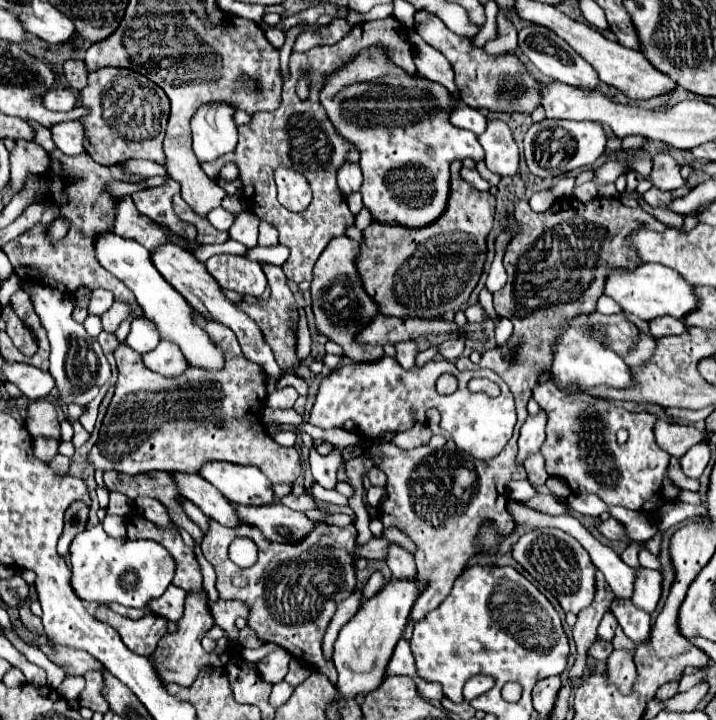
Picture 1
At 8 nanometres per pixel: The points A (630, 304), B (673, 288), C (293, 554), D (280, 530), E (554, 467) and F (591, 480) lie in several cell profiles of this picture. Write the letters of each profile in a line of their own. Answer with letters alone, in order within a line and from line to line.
A B
C
D
E F

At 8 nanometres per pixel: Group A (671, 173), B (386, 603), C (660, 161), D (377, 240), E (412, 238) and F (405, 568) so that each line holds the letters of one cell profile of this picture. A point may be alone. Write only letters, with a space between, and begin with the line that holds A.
A C
B
D E
F

